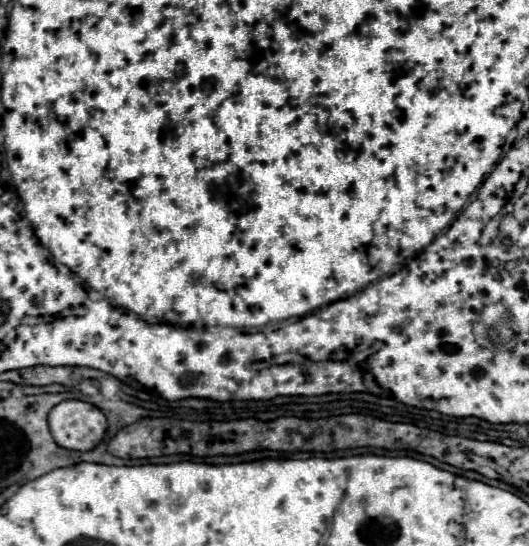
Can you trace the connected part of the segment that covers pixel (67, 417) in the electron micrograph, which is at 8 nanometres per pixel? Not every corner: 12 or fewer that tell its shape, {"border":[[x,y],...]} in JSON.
{"border":[[71,399],[51,409],[57,445],[91,451],[105,437],[107,417]]}

